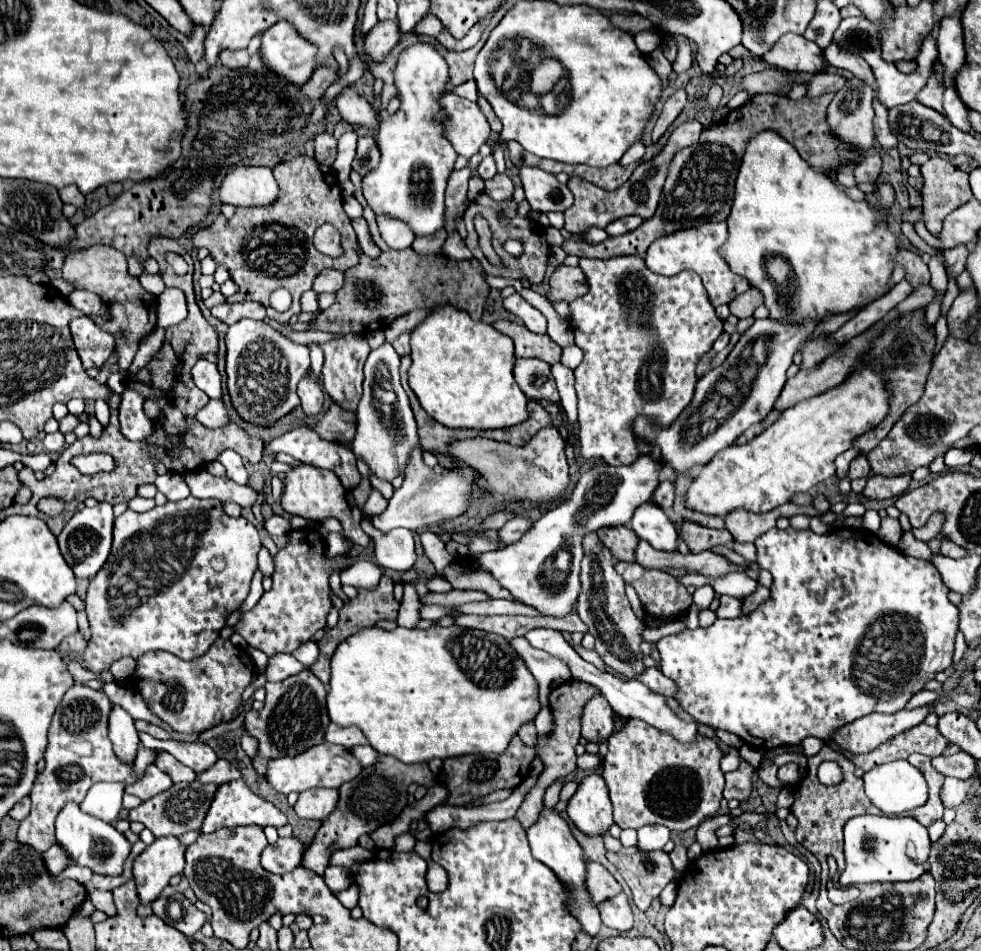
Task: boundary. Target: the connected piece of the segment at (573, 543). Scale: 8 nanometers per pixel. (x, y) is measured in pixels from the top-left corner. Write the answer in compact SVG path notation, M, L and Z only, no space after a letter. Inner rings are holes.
M640 455L632 465L622 467L610 467L610 465L596 465L594 469L586 471L570 497L556 505L554 509L546 511L522 537L520 541L502 547L500 551L488 551L484 555L478 555L480 567L490 573L504 589L510 591L514 601L520 601L524 605L530 605L538 609L542 615L552 617L564 617L568 611L574 611L578 593L580 593L580 561L582 561L582 535L586 531L596 531L600 527L616 527L626 525L634 513L634 509L642 503L646 503L654 489L658 487L658 475L662 471L664 463L656 455Z

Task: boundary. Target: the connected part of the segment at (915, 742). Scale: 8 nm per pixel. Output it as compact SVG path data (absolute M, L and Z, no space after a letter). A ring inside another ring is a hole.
M920 723L912 729L884 741L880 747L876 747L870 753L864 753L864 755L844 753L844 755L856 767L862 767L864 771L868 771L882 763L890 763L896 759L908 759L908 755L912 755L912 753L924 753L928 757L938 757L946 745L948 745L948 741L940 735L940 731L936 727Z

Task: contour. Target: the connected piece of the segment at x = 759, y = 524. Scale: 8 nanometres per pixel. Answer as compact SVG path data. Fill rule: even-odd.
M794 503L780 505L767 513L748 513L748 511L730 511L724 521L726 529L734 535L738 543L754 543L760 535L776 526L778 517L792 517L792 515L806 514L821 515L813 505L797 506Z

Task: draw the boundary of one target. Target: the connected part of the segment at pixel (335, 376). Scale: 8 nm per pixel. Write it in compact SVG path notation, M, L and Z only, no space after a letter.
M346 333L346 335L336 335L334 339L326 343L318 343L320 349L324 351L324 367L322 367L322 383L326 393L344 409L356 411L356 405L360 401L360 391L362 391L362 381L364 381L364 363L370 353L370 347L364 339L364 335L358 333Z

